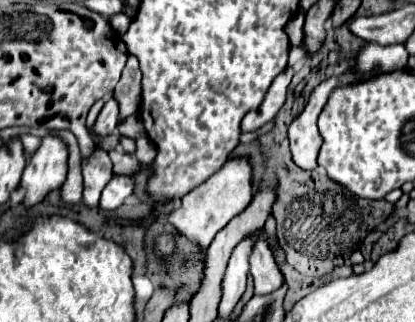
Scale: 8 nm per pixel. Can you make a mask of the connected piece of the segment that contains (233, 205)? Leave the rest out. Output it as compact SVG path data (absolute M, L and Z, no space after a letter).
M233 157L229 159L209 181L205 181L201 187L193 189L181 199L181 205L173 209L169 215L169 223L177 231L181 231L187 239L197 241L199 245L209 245L213 237L241 211L245 211L245 205L253 199L253 165L249 157Z

